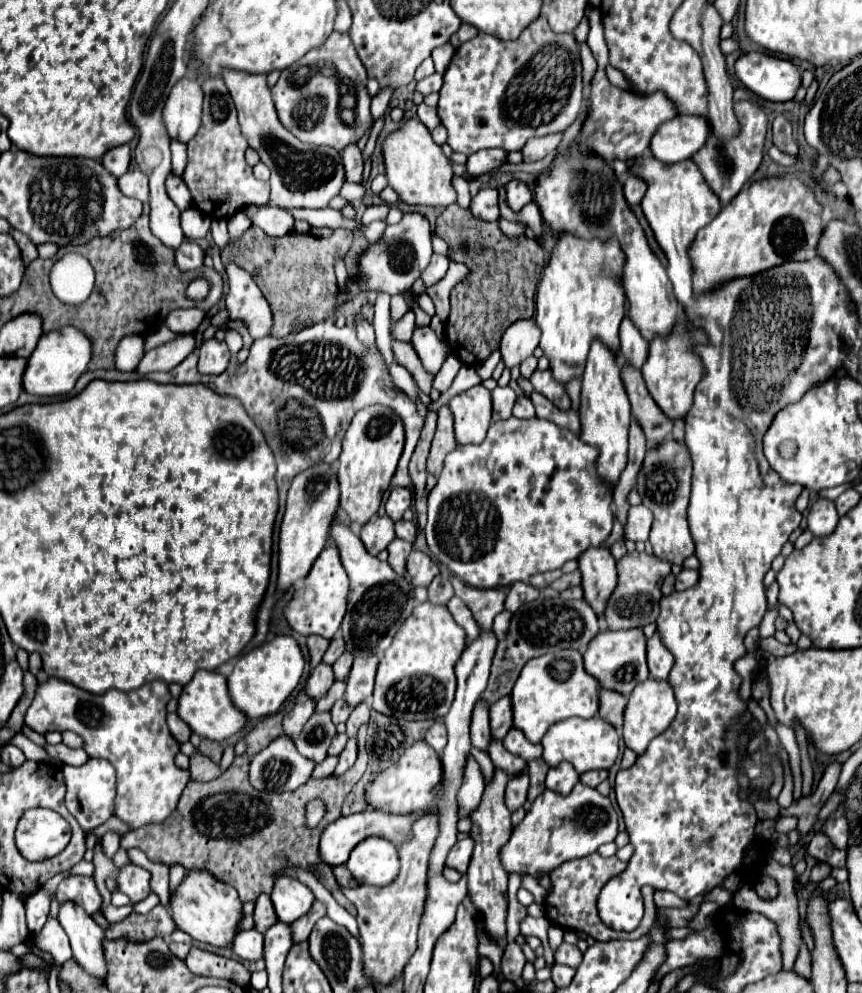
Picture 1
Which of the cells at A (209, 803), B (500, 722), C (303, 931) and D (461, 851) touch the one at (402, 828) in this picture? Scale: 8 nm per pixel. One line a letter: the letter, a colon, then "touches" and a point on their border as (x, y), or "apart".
A: touches (319, 841)
B: apart
C: apart
D: apart

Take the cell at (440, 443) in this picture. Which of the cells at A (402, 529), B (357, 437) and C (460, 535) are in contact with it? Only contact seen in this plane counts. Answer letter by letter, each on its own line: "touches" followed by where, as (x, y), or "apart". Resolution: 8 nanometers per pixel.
A: apart
B: apart
C: touches (444, 460)

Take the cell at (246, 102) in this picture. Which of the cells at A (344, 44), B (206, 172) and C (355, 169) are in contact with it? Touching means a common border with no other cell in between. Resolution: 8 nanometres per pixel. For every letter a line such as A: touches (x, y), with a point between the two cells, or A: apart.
A: touches (291, 132)
B: touches (235, 110)
C: touches (343, 166)

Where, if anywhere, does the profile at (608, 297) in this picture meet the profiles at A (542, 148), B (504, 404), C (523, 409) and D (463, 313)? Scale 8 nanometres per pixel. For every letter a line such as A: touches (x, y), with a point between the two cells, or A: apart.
A: apart
B: apart
C: apart
D: touches (535, 292)

